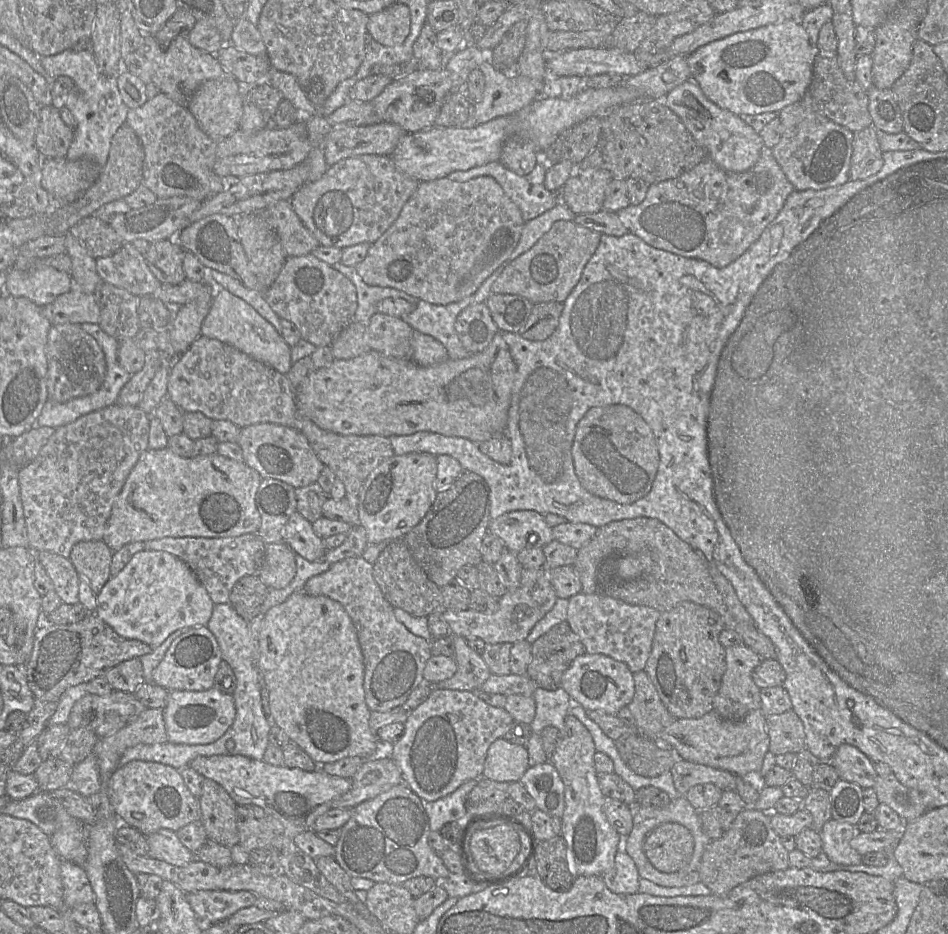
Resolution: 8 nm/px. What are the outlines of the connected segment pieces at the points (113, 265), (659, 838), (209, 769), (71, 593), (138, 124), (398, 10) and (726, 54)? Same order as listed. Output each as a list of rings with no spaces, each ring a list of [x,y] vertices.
[[[125,242],[114,254],[96,259],[96,269],[103,282],[126,289],[137,297],[151,296],[161,282],[150,271],[147,262],[132,243]]]
[[[663,823],[646,836],[643,850],[657,870],[675,873],[690,862],[694,852],[694,837],[680,823]]]
[[[243,755],[198,756],[189,763],[203,777],[220,784],[236,804],[261,807],[266,815],[276,817],[284,826],[284,835],[290,839],[311,830],[315,820],[331,809],[332,801],[347,793],[351,779],[332,776],[320,767],[313,772],[286,766],[273,766],[264,760]]]
[[[40,551],[34,552],[36,559],[43,565],[50,577],[54,590],[63,603],[76,604],[79,601],[79,574],[68,558],[58,554]]]
[[[163,93],[148,99],[141,107],[129,109],[126,124],[137,134],[144,150],[142,183],[158,198],[187,196],[204,201],[210,196],[225,190],[228,178],[218,176],[213,170],[217,142],[210,138],[198,125],[187,107],[176,103]]]
[[[395,3],[369,16],[367,31],[379,44],[395,47],[402,44],[411,30],[411,13],[407,5]]]
[[[786,20],[708,43],[688,55],[687,64],[691,80],[699,85],[710,101],[736,115],[755,115],[778,113],[787,105],[800,101],[811,83],[817,54],[817,47],[810,44],[808,34],[800,22]]]

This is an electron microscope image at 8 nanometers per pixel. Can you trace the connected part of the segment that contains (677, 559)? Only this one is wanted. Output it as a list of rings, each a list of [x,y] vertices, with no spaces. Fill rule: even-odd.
[[[637,517],[613,521],[598,528],[594,538],[578,550],[573,567],[581,580],[582,593],[602,594],[631,605],[651,607],[660,613],[669,611],[685,601],[708,607],[722,617],[725,629],[738,633],[743,644],[762,659],[776,658],[775,646],[755,625],[747,626],[734,620],[716,589],[706,561],[657,519]],[[619,556],[638,558],[642,563],[642,574],[632,581],[613,576],[613,566],[603,562]]]

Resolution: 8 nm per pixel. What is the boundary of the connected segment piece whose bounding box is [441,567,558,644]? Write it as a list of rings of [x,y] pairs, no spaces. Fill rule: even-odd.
[[[546,567],[522,569],[521,581],[514,590],[508,590],[498,599],[498,608],[491,613],[476,610],[441,609],[450,634],[465,639],[480,638],[486,644],[517,643],[525,640],[534,626],[554,607],[558,596],[551,584]]]

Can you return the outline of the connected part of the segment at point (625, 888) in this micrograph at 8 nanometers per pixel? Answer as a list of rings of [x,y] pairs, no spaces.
[[[618,851],[613,868],[600,877],[606,886],[616,894],[639,892],[640,875],[633,859],[627,852]]]

